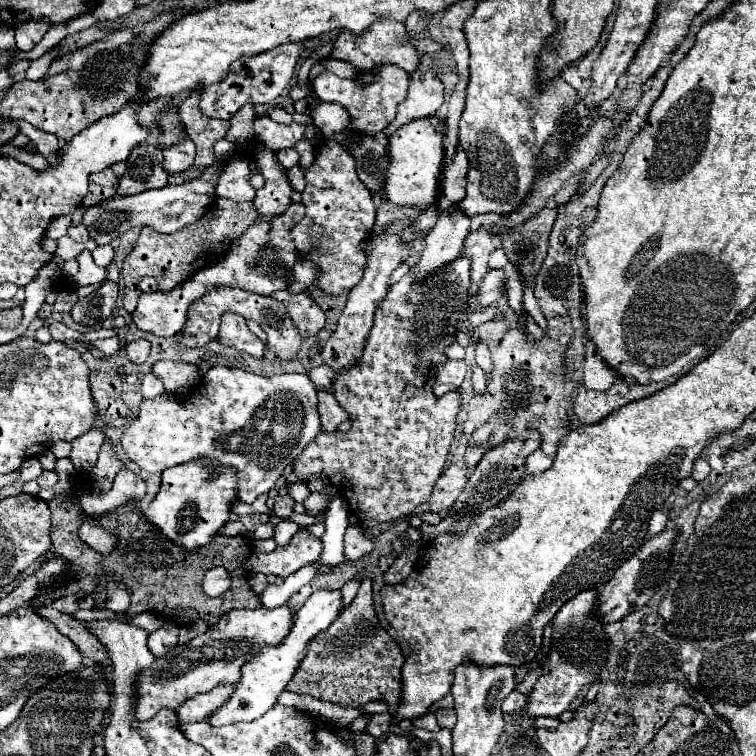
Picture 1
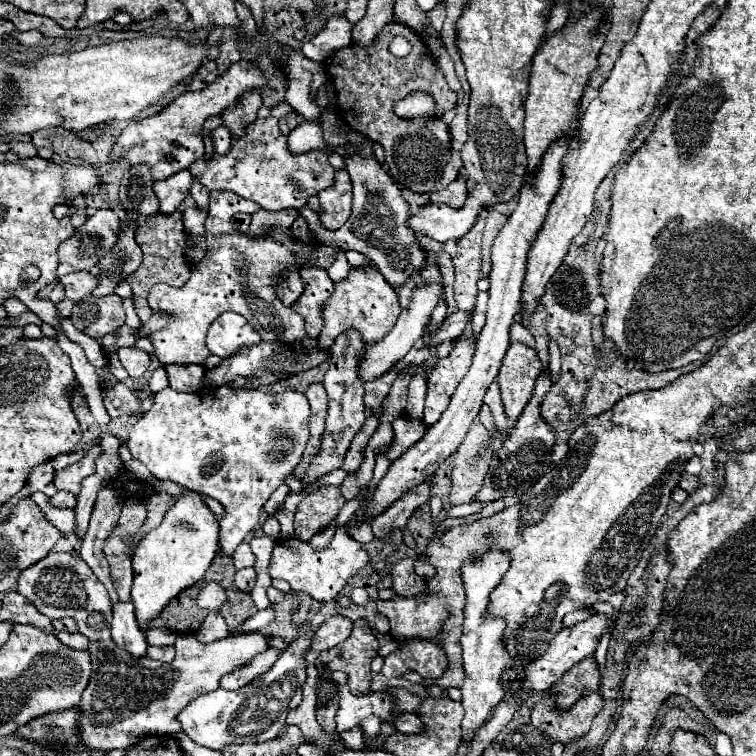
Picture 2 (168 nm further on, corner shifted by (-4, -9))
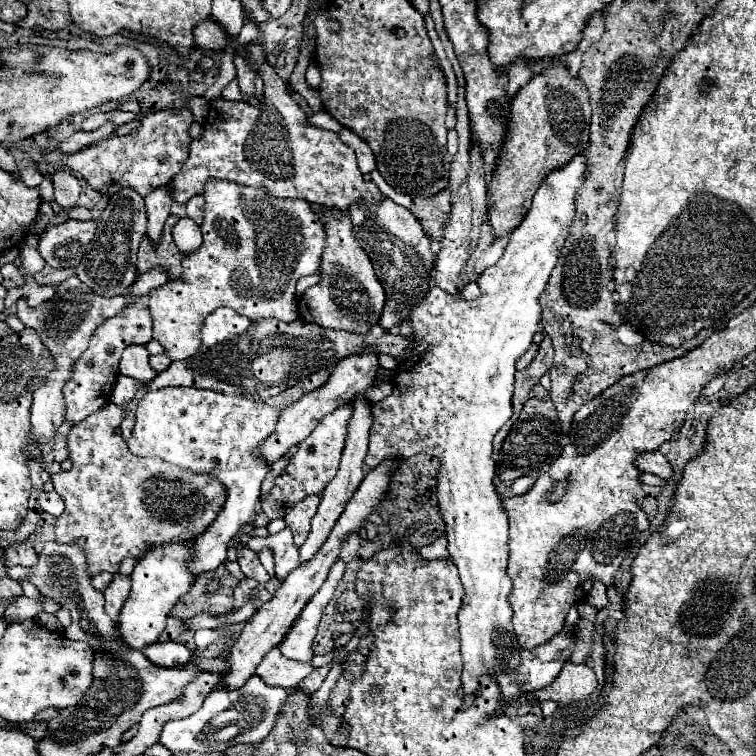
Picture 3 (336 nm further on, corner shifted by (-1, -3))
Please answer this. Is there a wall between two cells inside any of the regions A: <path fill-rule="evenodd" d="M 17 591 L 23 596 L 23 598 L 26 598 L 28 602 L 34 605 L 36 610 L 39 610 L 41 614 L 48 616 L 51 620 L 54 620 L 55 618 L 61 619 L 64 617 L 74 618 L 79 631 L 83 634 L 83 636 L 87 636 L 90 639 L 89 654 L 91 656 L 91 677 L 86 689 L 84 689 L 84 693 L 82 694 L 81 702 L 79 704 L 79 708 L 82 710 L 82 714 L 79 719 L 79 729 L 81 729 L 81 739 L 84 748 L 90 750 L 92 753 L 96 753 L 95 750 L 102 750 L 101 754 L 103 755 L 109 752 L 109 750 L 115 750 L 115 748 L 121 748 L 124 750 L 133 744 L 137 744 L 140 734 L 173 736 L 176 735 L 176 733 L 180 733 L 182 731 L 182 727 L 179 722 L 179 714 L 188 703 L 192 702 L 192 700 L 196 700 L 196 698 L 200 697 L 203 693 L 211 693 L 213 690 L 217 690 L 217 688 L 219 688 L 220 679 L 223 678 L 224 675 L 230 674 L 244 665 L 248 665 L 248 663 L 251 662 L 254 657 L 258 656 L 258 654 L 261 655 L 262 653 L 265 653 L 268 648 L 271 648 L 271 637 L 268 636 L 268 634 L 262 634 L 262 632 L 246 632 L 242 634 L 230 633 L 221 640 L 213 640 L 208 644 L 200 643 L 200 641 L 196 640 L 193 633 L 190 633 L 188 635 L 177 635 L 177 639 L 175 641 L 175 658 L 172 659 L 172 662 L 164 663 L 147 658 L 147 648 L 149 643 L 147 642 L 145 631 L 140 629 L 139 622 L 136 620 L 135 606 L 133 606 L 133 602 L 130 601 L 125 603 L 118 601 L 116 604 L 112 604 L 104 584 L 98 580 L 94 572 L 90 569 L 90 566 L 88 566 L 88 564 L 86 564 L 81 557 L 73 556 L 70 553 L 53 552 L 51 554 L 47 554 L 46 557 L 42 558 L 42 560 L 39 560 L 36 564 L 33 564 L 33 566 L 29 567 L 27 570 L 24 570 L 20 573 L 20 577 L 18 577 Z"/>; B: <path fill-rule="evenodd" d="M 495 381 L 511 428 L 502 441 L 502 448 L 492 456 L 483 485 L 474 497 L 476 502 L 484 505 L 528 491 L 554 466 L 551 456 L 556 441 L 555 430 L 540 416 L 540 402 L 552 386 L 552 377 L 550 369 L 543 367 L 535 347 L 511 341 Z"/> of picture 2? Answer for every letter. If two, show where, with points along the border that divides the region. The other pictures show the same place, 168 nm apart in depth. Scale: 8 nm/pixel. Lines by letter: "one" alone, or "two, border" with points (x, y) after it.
A: two, border (113, 604), (111, 606), (112, 617), (110, 620), (111, 640), (134, 657), (146, 657)
B: two, border (543, 367), (537, 375), (531, 396), (523, 407), (521, 414), (510, 426)

